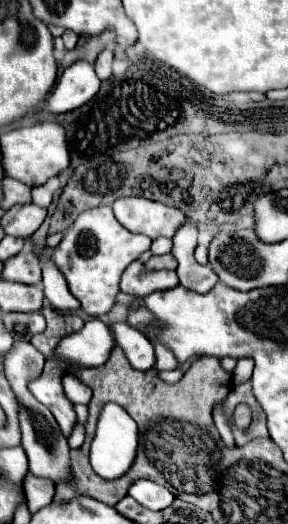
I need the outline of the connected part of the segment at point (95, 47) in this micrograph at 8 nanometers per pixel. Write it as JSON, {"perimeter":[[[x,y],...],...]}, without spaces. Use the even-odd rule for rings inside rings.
{"perimeter":[[[104,31],[102,35],[96,35],[96,37],[80,37],[76,47],[72,51],[66,51],[60,59],[60,65],[62,67],[70,67],[72,63],[76,61],[94,61],[98,57],[98,53],[110,43],[112,45],[114,41],[114,33],[112,31]]]}

